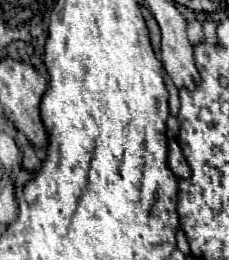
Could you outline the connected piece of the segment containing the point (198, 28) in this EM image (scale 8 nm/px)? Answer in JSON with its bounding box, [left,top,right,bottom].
[188,18,202,46]

